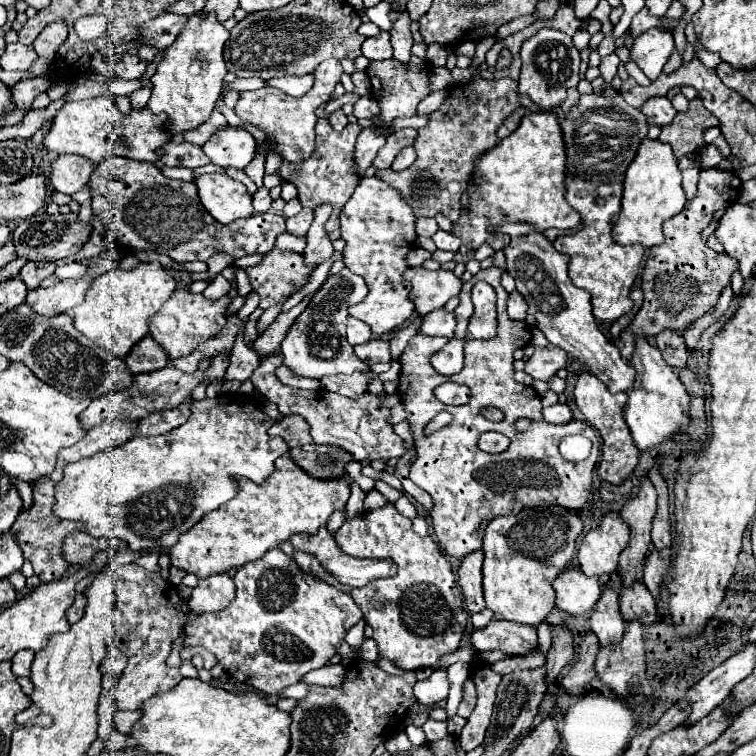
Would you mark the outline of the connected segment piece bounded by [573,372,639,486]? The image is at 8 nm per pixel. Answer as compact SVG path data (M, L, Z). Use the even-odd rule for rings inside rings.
M583 372L579 376L573 394L575 394L575 402L577 402L579 410L583 412L585 420L591 426L595 426L603 438L603 448L601 448L603 456L601 456L601 464L599 464L597 472L605 482L619 486L625 478L629 478L629 474L633 472L633 468L639 462L639 450L635 450L633 438L629 434L629 426L625 424L625 418L623 418L627 394L609 394L607 388L603 386L603 382L599 382L599 378L595 378L591 372Z

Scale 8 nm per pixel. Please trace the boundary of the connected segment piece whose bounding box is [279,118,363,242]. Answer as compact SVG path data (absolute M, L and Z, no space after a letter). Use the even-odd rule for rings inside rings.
M319 118L317 122L317 146L315 146L315 154L303 162L303 166L287 166L283 164L279 168L279 176L285 182L291 182L297 186L299 190L299 202L303 204L303 208L315 210L321 204L331 204L333 212L331 212L331 220L325 224L325 232L331 238L331 242L339 240L339 214L341 208L345 206L345 202L351 198L355 186L357 186L357 178L355 174L351 174L351 162L353 162L353 150L355 150L355 140L361 134L361 126L359 124L349 124L343 132L335 132L329 124L327 118Z

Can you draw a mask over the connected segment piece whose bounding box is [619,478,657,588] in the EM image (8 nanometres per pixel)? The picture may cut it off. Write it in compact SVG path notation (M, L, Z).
M649 478L641 482L639 496L625 502L621 508L621 518L631 530L631 540L627 550L619 556L623 586L631 588L639 580L639 570L645 566L645 560L651 550L651 526L657 512L657 492Z

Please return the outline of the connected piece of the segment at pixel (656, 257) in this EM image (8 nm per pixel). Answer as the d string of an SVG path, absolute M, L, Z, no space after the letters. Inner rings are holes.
M707 168L701 170L697 188L699 190L695 200L691 200L691 204L687 204L681 214L663 224L665 242L649 250L641 276L641 290L645 294L643 306L615 342L625 360L631 360L637 338L649 340L651 336L657 336L665 330L683 334L697 318L713 310L721 298L723 288L731 284L731 274L737 270L735 258L709 250L701 240L701 232L709 226L717 210L731 206L739 198L741 180L735 176L735 172Z

